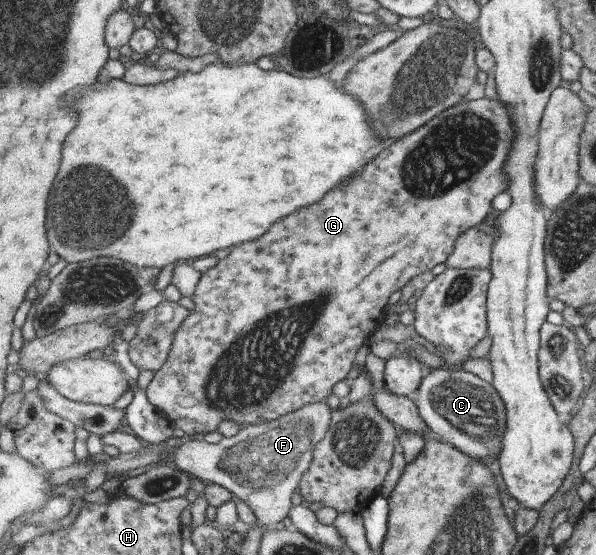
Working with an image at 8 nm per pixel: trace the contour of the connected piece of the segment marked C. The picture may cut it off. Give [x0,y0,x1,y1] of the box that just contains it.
[415,369,506,460]

